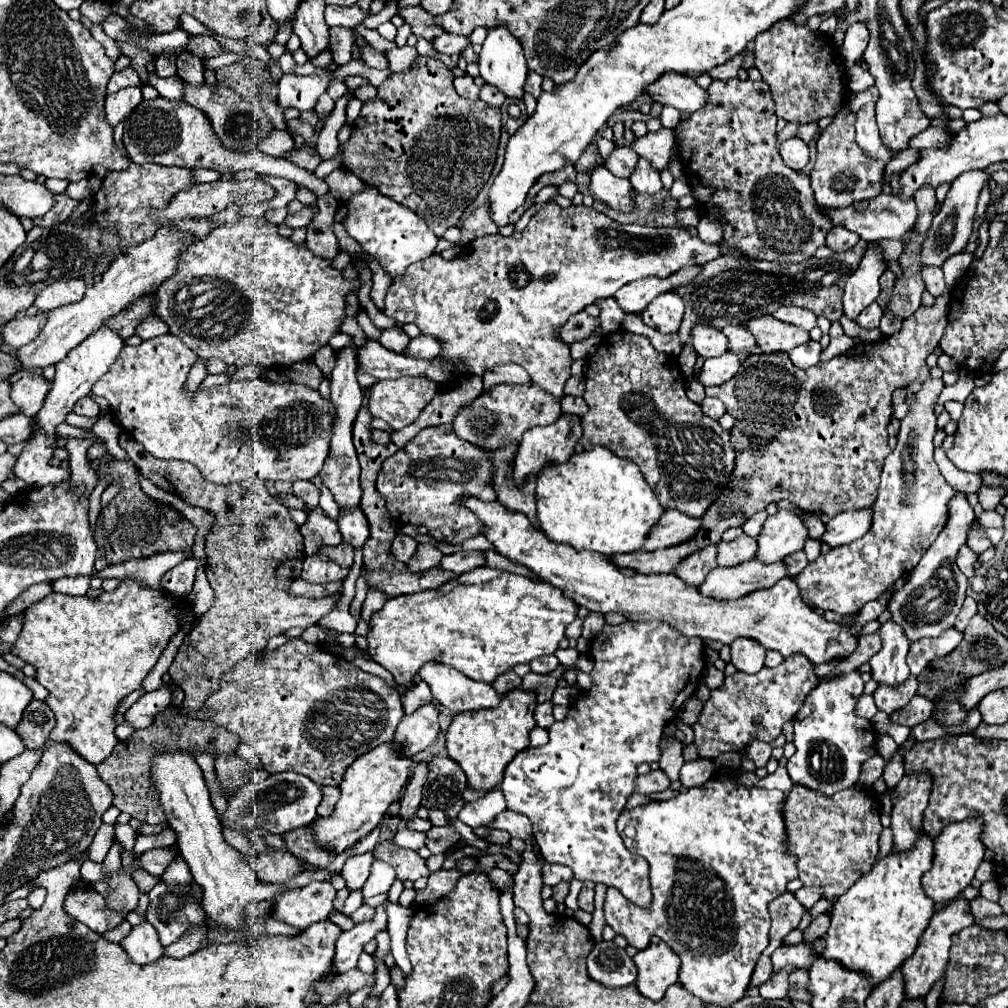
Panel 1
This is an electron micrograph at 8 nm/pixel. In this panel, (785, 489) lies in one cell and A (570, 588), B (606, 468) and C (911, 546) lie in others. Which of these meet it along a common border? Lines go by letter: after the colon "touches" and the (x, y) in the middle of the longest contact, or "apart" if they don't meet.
A: touches (653, 573)
B: touches (625, 553)
C: touches (879, 478)

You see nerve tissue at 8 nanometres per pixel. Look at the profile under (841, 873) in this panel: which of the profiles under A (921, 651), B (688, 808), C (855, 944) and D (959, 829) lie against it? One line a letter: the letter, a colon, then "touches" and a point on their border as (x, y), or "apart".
A: apart
B: touches (785, 839)
C: touches (856, 881)
D: apart

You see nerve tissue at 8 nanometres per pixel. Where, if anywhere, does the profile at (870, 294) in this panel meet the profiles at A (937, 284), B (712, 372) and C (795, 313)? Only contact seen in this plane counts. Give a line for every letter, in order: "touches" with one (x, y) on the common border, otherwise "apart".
A: apart
B: apart
C: apart

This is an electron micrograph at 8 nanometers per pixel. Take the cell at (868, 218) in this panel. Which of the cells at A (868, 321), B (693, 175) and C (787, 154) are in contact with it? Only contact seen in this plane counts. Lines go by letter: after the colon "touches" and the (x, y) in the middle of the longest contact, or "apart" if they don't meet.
A: apart
B: touches (827, 216)
C: apart

